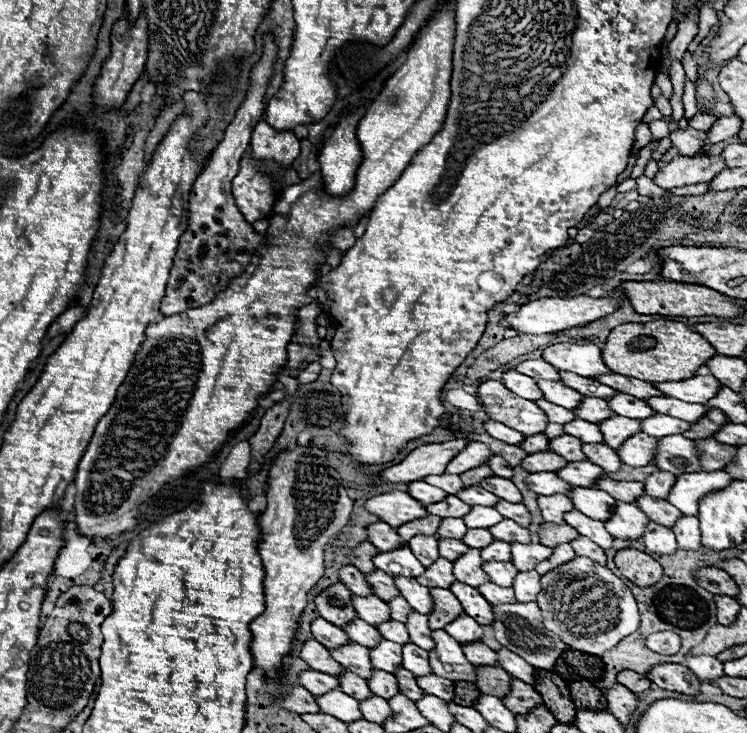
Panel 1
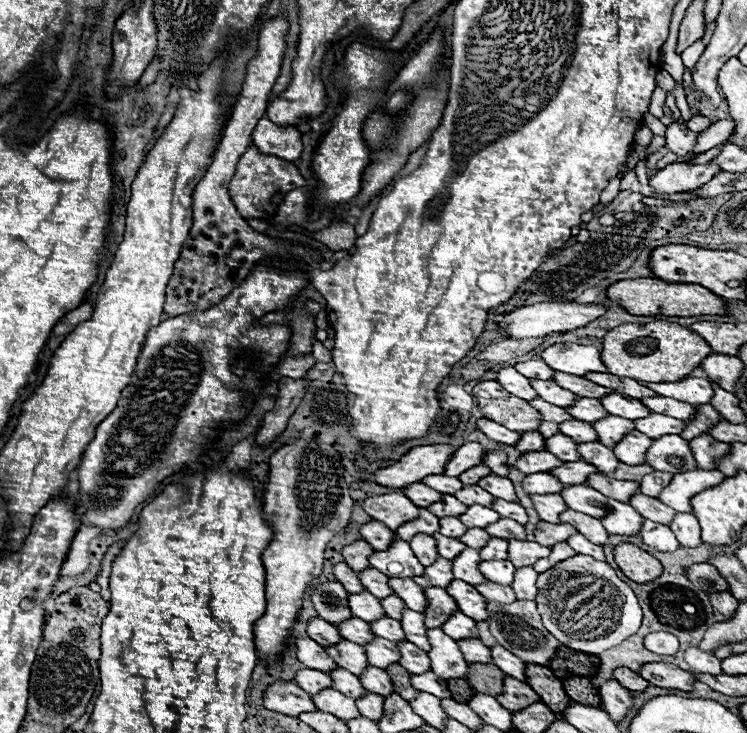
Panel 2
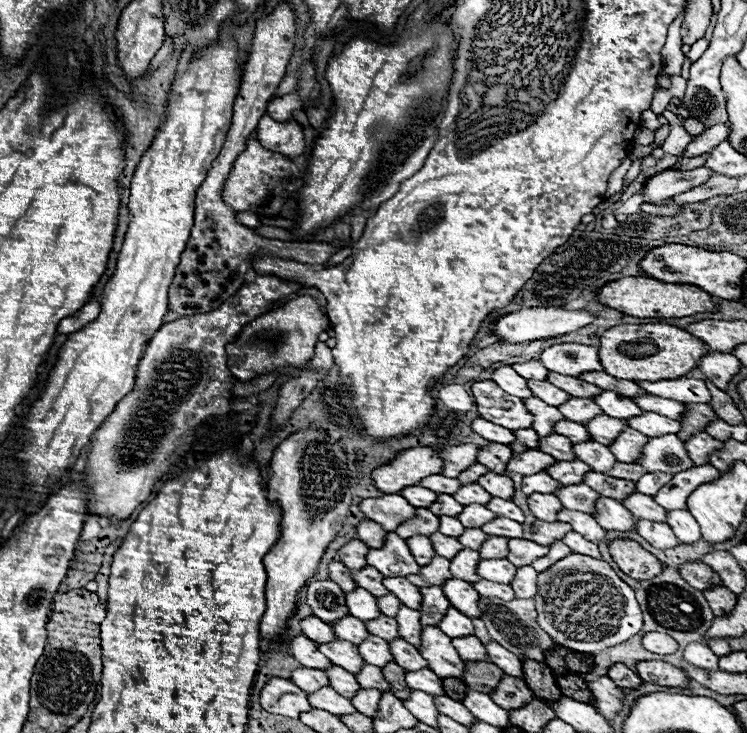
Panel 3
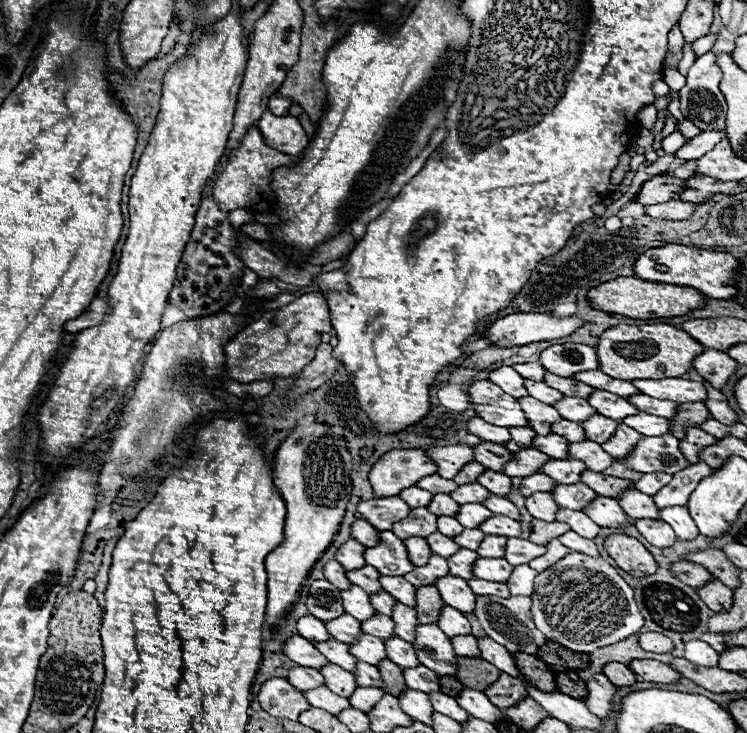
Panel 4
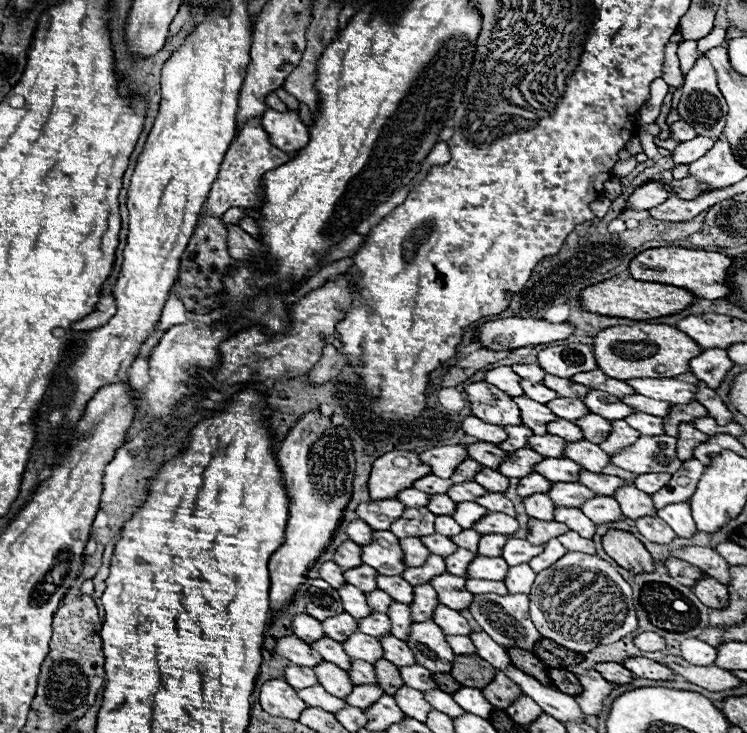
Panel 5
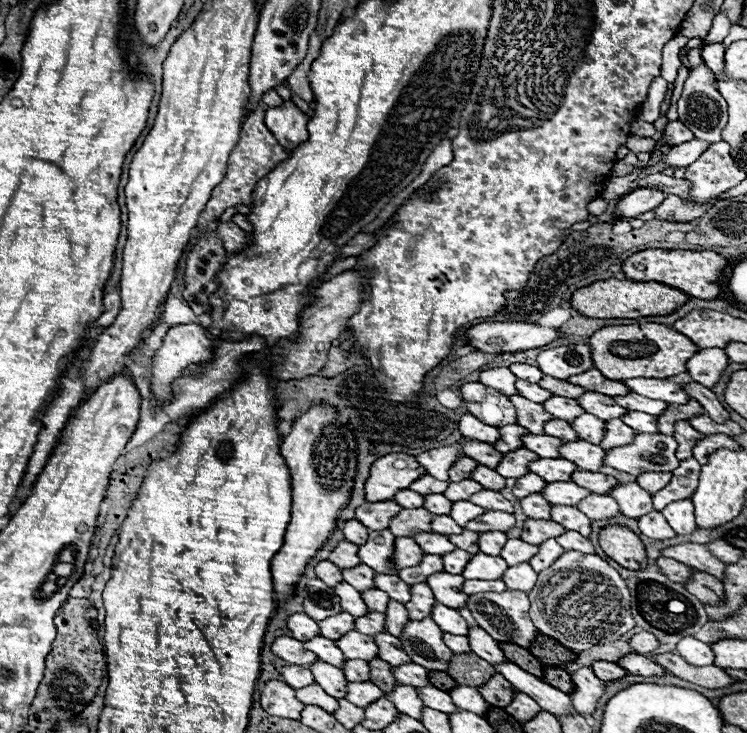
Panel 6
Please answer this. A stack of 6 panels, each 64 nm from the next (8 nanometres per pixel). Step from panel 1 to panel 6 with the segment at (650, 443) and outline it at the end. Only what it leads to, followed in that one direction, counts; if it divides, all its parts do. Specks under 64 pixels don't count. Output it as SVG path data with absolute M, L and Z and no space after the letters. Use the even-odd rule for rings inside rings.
M620 418L608 420L606 422L606 432L604 432L604 438L602 438L600 446L604 446L604 450L610 450L610 448L616 448L616 446L630 444L634 434L636 432L630 426L624 426L624 422L620 422Z

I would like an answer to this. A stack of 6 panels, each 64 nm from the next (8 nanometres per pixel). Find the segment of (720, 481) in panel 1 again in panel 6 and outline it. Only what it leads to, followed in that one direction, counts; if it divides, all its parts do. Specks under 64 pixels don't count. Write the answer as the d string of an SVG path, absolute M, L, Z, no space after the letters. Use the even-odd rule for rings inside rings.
M694 458L682 460L680 466L672 472L672 480L666 488L658 490L656 494L652 494L652 502L654 502L654 510L664 510L664 506L668 506L670 502L676 502L680 498L690 498L698 486L698 476L700 476L700 464Z

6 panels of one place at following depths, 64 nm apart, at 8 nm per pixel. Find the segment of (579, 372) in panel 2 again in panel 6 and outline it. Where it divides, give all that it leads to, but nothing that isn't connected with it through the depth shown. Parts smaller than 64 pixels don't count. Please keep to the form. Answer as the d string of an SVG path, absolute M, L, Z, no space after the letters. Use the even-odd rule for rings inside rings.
M572 344L572 346L558 346L552 350L544 350L538 356L538 368L544 376L552 376L558 380L566 380L574 374L590 370L594 366L590 358L590 346L586 344Z

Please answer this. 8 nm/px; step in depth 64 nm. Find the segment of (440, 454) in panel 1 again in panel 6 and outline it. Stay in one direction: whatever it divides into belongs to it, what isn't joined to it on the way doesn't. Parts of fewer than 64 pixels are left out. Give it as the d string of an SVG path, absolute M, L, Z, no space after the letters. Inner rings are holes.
M386 454L378 458L370 468L370 478L366 480L366 500L382 502L390 500L398 490L406 490L416 478L424 476L424 468L416 464L414 456L408 454Z

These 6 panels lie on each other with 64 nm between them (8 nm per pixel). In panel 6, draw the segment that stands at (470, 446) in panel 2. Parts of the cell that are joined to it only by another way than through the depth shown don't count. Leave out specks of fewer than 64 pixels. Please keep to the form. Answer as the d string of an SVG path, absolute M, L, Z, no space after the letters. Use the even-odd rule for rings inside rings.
M442 446L442 448L434 448L418 454L416 462L422 468L426 468L426 474L434 476L436 480L448 480L448 470L458 456L460 456L460 450L456 446Z

